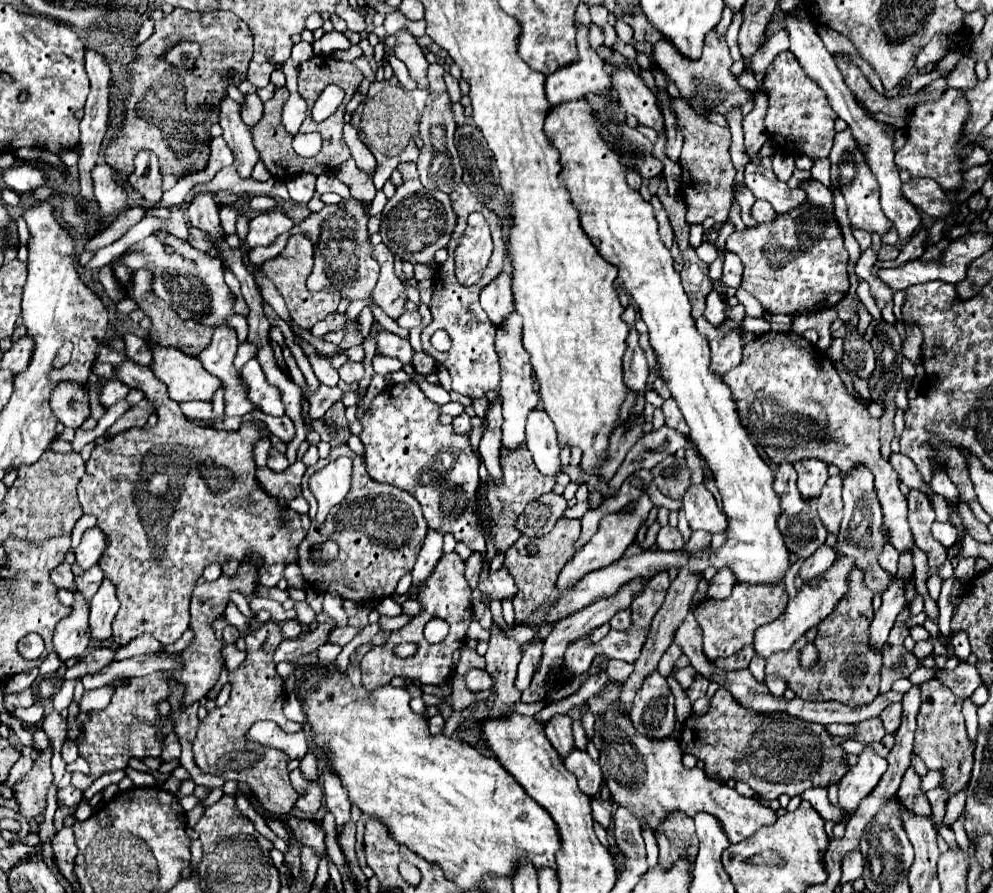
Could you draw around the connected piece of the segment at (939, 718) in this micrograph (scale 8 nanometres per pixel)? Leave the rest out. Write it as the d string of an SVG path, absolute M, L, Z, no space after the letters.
M937 678L923 682L919 688L921 688L921 708L917 714L915 754L925 762L929 770L939 770L943 774L941 788L945 788L953 796L959 790L963 790L971 778L973 750L975 750L975 744L967 736L965 718L961 714L963 700L957 698Z

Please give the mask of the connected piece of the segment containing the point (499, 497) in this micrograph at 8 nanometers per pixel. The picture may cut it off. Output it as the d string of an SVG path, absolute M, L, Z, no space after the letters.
M503 448L501 464L503 464L503 488L491 488L491 480L489 480L489 490L487 492L479 490L479 496L477 496L479 508L483 502L491 506L491 534L487 536L487 560L491 560L497 550L505 552L519 538L519 532L515 532L515 520L519 512L523 512L523 508L531 500L535 500L535 496L551 492L555 486L555 478L547 478L537 470L529 450L507 452Z

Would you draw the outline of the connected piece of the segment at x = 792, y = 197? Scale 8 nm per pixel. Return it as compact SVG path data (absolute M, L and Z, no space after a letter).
M749 164L745 172L745 184L755 198L767 200L777 214L785 214L807 202L803 190L791 190L785 182L777 180L773 170L763 168L763 164Z

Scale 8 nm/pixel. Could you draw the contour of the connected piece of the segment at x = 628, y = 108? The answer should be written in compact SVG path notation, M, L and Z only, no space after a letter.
M613 52L609 62L617 66L617 70L611 78L613 78L613 88L619 94L621 108L627 114L633 114L639 120L639 124L653 128L661 136L665 132L665 124L663 124L663 114L659 112L655 94L629 68L625 56L621 56L619 52Z

